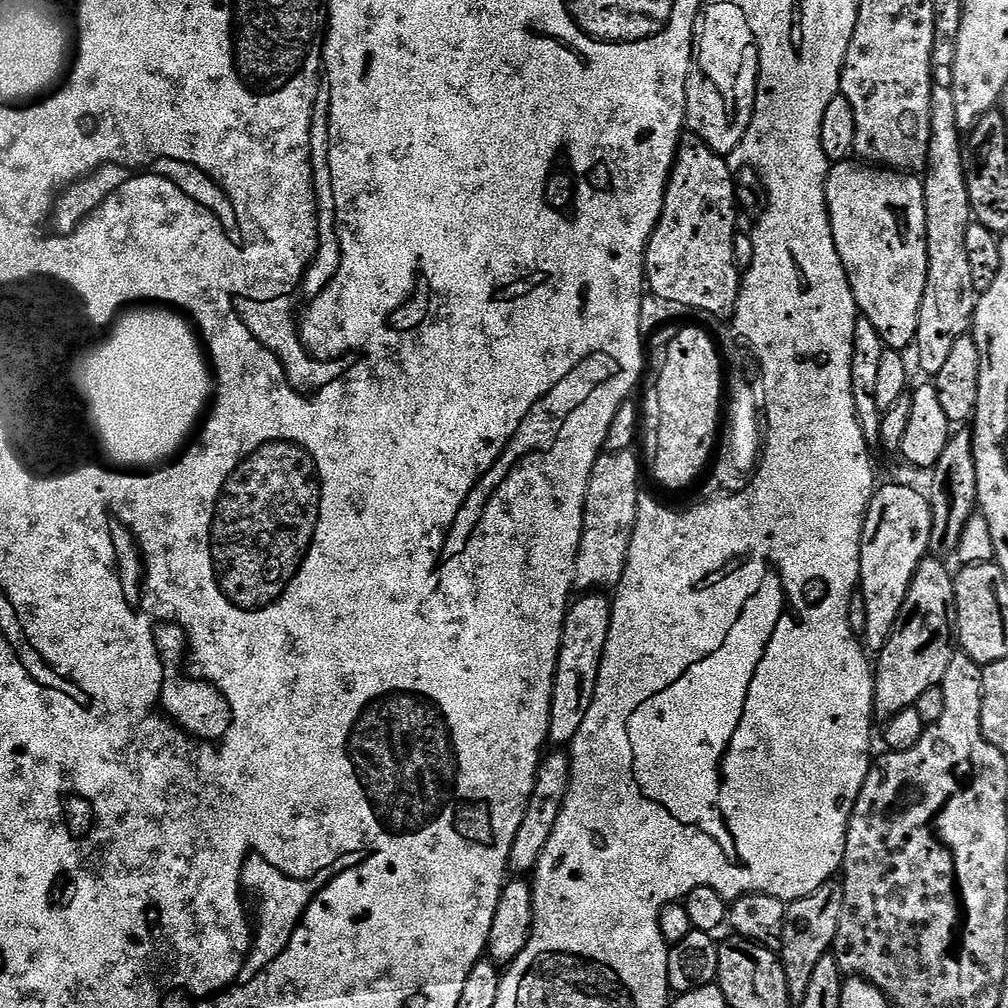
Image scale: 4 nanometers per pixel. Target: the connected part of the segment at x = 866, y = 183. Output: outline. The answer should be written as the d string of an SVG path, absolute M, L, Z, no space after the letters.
M849 158L829 167L824 193L834 246L842 258L859 315L874 322L887 347L911 349L928 273L923 179Z

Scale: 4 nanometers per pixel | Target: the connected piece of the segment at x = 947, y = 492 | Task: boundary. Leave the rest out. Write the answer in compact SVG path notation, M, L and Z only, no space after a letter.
M962 428L949 435L946 450L942 450L942 458L938 458L931 476L931 551L937 557L948 558L948 555L951 557L955 553L958 542L962 538L964 523L973 516L978 508L976 502L978 498L978 478L974 474L974 446L972 445L972 433L969 429Z

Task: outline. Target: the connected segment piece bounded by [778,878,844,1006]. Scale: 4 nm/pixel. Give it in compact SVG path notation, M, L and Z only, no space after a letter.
M829 878L820 883L818 890L800 896L786 907L786 918L782 926L782 946L778 955L788 983L788 999L793 1005L803 1005L806 989L818 962L829 955L832 943L838 934L838 922L842 918L844 886L839 879Z

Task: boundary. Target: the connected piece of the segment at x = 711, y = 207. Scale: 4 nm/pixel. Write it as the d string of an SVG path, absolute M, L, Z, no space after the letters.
M688 134L681 139L680 145L676 148L676 161L672 163L672 173L668 175L668 189L664 195L660 221L657 222L656 229L648 240L648 249L644 252L644 275L651 295L665 299L666 302L680 302L685 306L697 307L702 314L708 314L709 312L712 316L724 316L727 312L728 315L735 313L742 274L734 266L734 242L738 227L736 227L736 184L732 181L731 170L733 171L729 161L725 157L719 156L714 150L710 150L710 146L703 144L697 136Z

